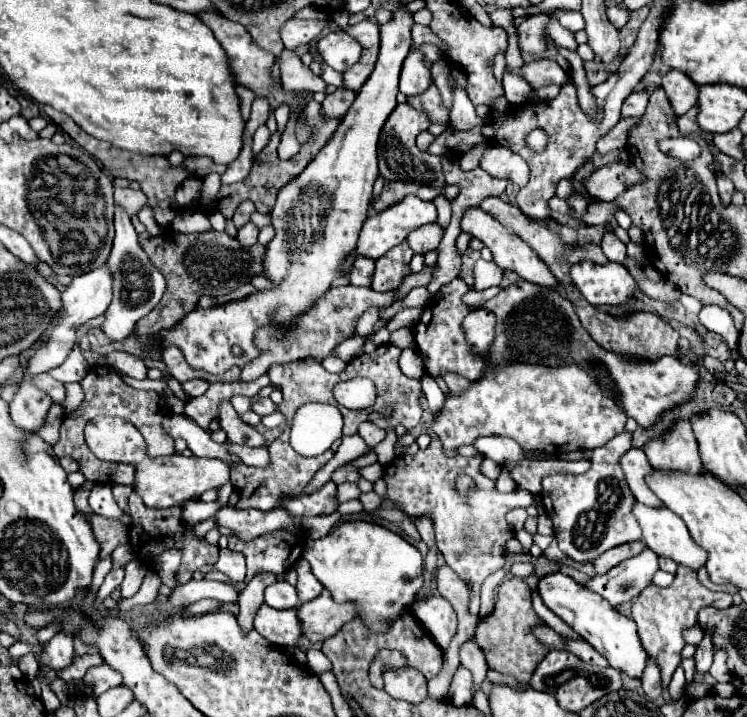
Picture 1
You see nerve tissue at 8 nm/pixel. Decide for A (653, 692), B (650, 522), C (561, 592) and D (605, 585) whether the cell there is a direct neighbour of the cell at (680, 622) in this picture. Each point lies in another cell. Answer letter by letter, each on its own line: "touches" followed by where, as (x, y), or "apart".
A: touches (660, 673)
B: touches (687, 565)
C: touches (639, 636)
D: touches (642, 590)

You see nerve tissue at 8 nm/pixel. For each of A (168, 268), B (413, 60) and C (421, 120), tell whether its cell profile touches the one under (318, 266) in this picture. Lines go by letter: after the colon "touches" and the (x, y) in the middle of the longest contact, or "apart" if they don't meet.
A: touches (176, 322)
B: touches (400, 70)
C: touches (383, 124)

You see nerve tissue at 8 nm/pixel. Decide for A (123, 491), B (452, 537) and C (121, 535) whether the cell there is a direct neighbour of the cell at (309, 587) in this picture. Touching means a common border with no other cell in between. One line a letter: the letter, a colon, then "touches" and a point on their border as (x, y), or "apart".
A: apart
B: apart
C: apart

